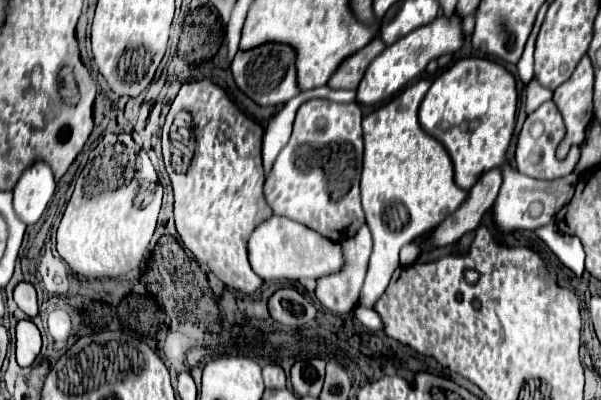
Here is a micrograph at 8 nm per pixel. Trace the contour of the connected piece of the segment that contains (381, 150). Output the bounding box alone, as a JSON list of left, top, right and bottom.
[359,80,469,308]

